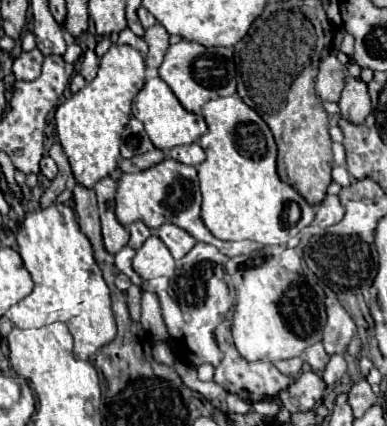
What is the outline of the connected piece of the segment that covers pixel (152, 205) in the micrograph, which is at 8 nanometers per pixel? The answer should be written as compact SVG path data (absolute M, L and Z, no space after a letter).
M166 157L158 165L138 171L138 173L124 173L118 181L118 191L116 191L116 217L122 225L130 225L134 221L144 221L150 229L158 229L164 223L174 223L188 231L196 241L210 243L214 245L220 253L226 257L236 257L242 253L252 253L258 249L254 241L222 241L216 239L204 225L200 217L200 205L202 205L202 195L198 187L198 173L192 165L182 165L180 161L174 161Z

